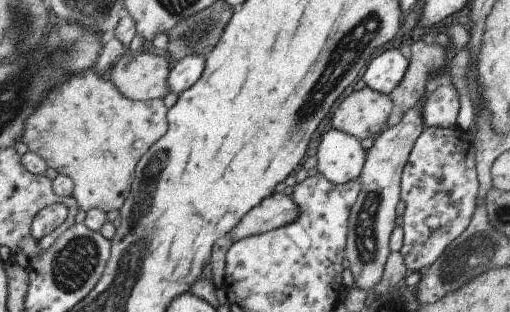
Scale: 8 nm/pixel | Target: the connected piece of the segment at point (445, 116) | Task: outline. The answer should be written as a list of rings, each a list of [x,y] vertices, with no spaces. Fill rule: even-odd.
[[[452,85],[431,88],[421,103],[421,120],[426,128],[454,128],[458,95]]]

